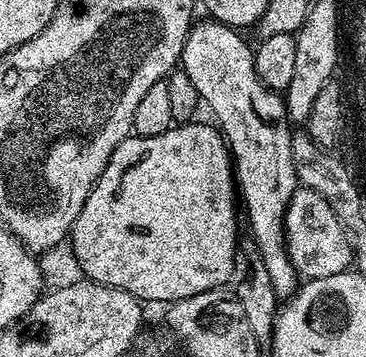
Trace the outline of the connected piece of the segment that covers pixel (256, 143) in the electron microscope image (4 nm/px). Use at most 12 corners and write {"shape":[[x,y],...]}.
{"shape":[[190,28],[181,70],[233,157],[275,294],[299,287],[285,211],[299,187],[284,97],[252,45]]}

